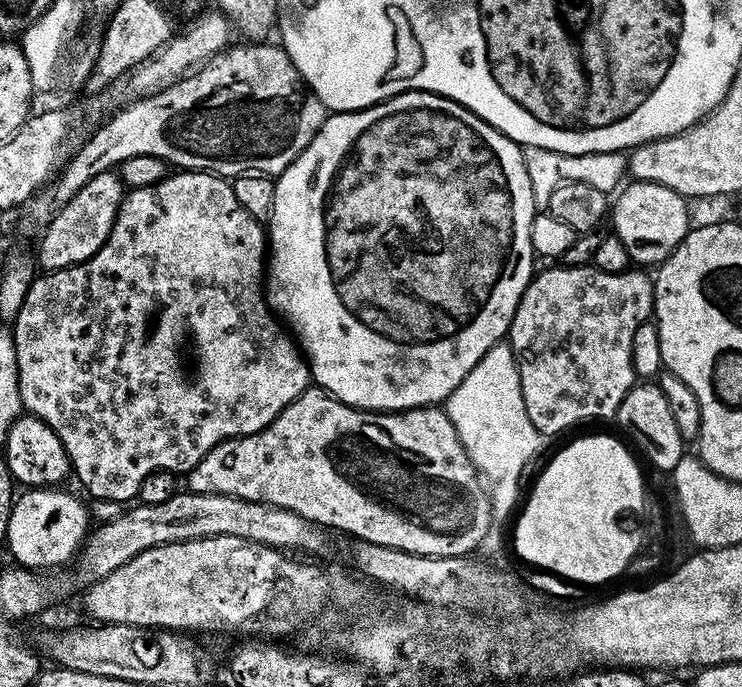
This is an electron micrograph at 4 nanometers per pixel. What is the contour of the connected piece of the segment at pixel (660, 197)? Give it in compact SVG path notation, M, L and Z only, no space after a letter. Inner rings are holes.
M653 180L625 183L619 192L620 197L617 200L615 197L610 208L611 231L622 242L622 246L626 246L629 261L636 266L663 264L664 259L683 242L685 234L690 231L689 201L674 190L656 184Z

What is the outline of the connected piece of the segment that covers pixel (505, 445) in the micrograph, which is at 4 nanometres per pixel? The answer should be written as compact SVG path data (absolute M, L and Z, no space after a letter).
M501 342L486 350L478 366L458 382L442 407L486 485L493 517L497 521L511 517L520 492L520 475L539 454L542 443L540 431L526 414L526 402L522 402L522 382L511 344Z

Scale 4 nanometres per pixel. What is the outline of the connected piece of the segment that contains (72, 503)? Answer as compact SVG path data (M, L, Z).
M33 488L31 490L25 491L23 494L25 496L16 496L14 503L12 505L12 513L10 514L10 518L8 519L8 538L6 541L6 547L12 551L12 556L17 565L30 568L33 570L49 570L48 568L56 568L59 564L64 564L73 559L79 553L89 531L90 531L90 513L89 509L86 507L85 501L82 502L76 496L71 496L68 492L60 492L64 490L57 490L56 488Z

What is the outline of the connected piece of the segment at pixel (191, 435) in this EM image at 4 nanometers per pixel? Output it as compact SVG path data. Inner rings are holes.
M176 170L154 186L133 188L125 195L106 242L89 260L57 272L37 275L33 280L26 302L22 302L22 310L18 310L10 324L14 354L18 358L18 390L22 394L25 413L46 422L54 434L58 434L72 463L74 476L80 479L81 486L89 492L92 500L135 501L146 474L163 468L177 474L191 472L210 450L214 450L214 446L223 440L249 436L262 430L282 409L290 406L298 394L309 388L310 365L297 341L285 331L268 303L266 232L260 228L263 228L261 221L242 210L238 198L234 198L231 183L225 177L211 172Z

